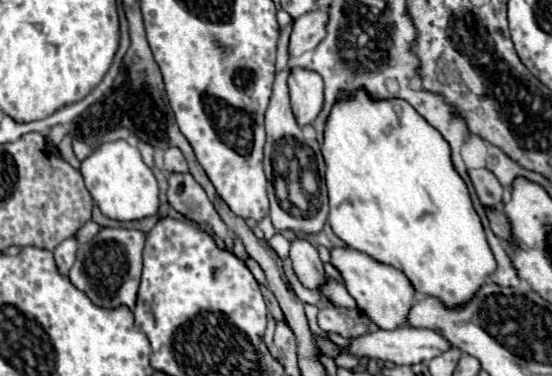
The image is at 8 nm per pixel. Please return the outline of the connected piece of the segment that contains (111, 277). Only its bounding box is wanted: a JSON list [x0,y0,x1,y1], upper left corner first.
[69,228,145,310]

